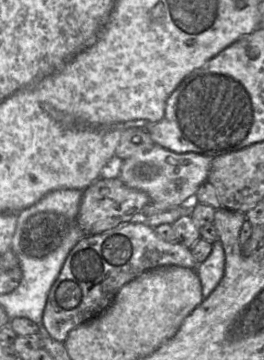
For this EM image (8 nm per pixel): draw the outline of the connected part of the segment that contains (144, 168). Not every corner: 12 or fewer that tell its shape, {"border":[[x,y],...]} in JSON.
{"border":[[155,145],[118,179],[160,210],[194,200],[213,158]]}

